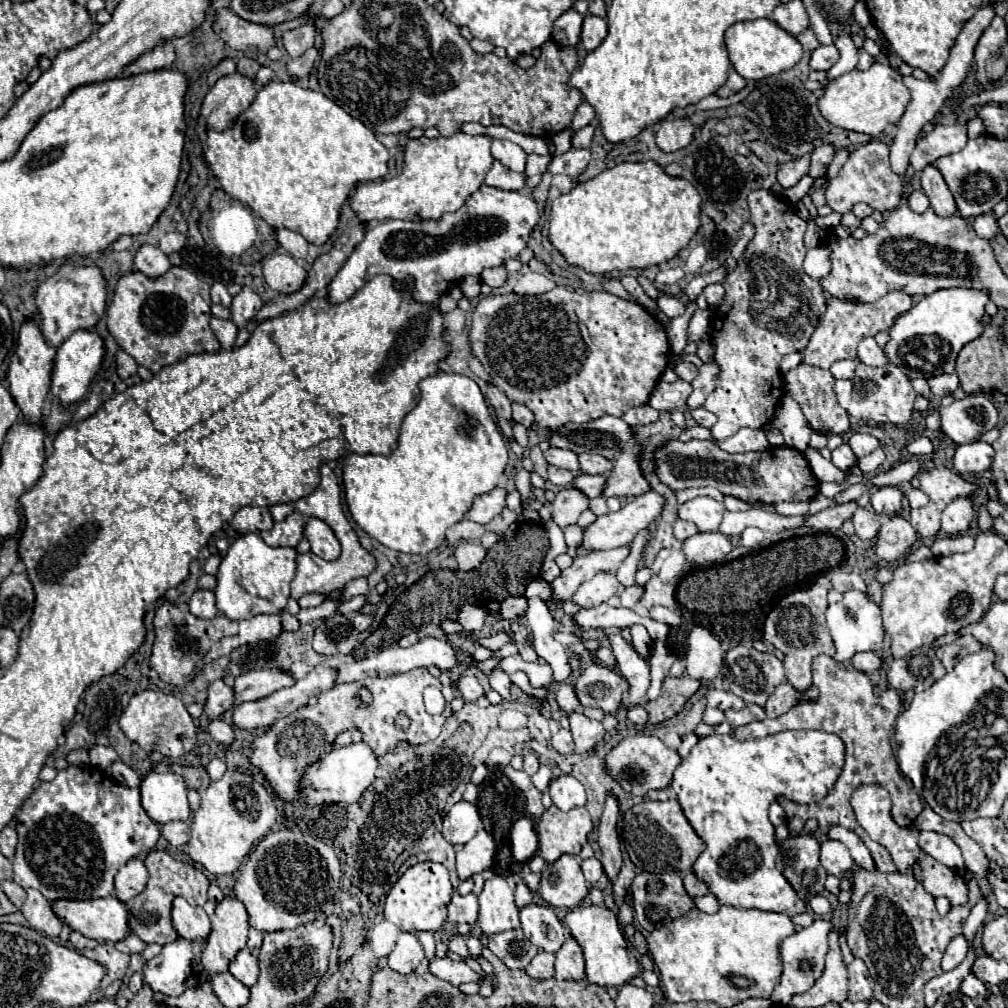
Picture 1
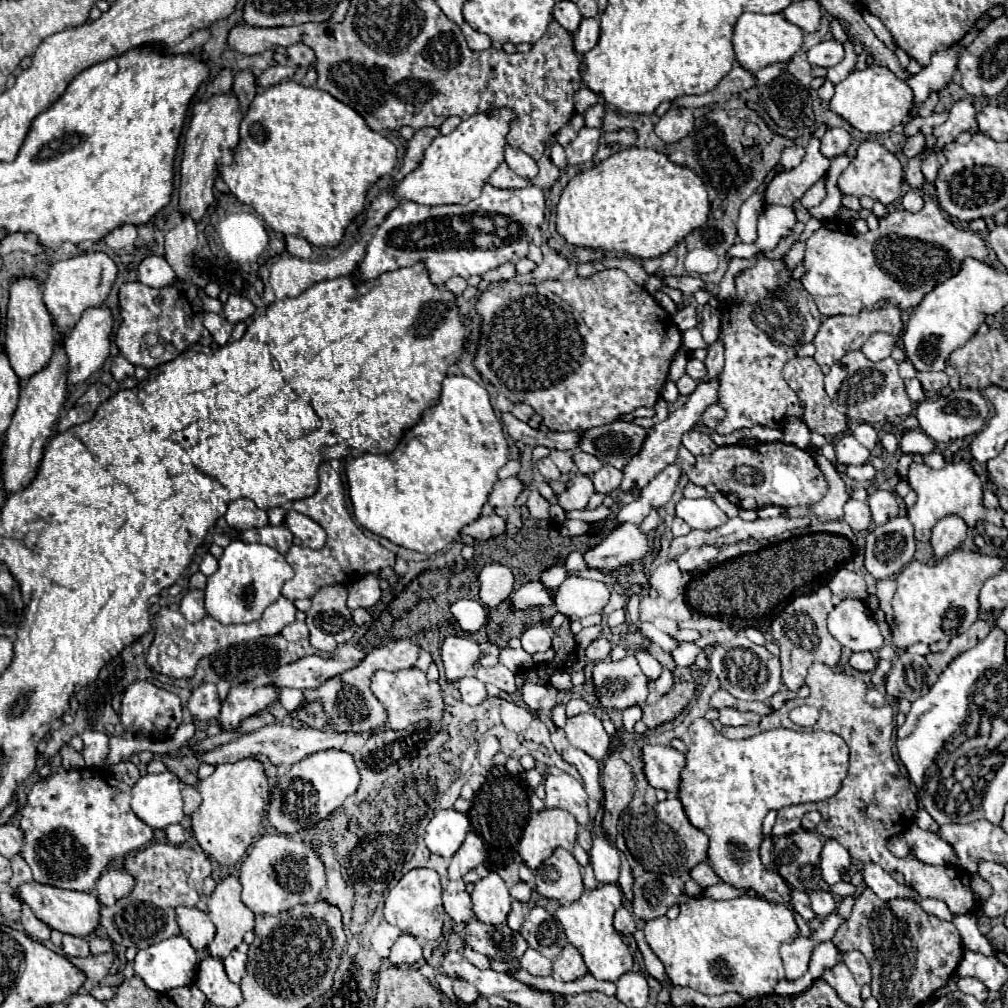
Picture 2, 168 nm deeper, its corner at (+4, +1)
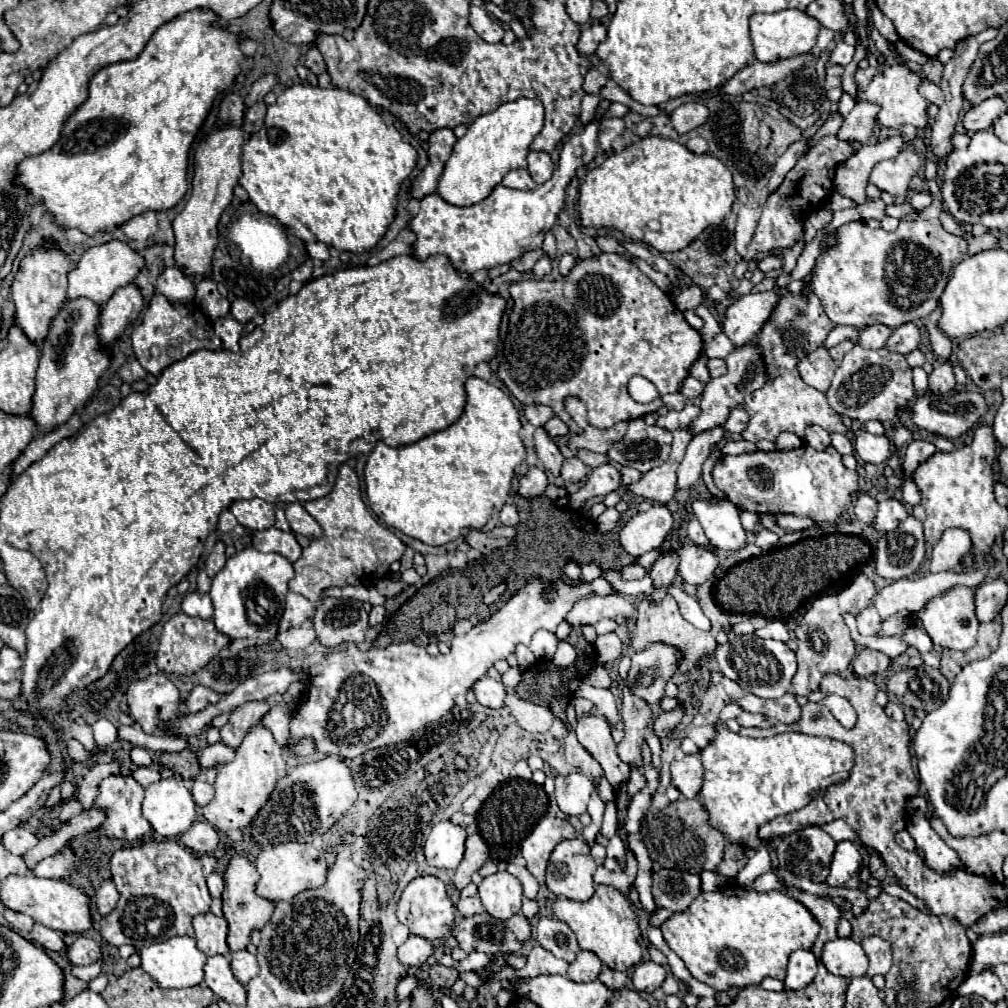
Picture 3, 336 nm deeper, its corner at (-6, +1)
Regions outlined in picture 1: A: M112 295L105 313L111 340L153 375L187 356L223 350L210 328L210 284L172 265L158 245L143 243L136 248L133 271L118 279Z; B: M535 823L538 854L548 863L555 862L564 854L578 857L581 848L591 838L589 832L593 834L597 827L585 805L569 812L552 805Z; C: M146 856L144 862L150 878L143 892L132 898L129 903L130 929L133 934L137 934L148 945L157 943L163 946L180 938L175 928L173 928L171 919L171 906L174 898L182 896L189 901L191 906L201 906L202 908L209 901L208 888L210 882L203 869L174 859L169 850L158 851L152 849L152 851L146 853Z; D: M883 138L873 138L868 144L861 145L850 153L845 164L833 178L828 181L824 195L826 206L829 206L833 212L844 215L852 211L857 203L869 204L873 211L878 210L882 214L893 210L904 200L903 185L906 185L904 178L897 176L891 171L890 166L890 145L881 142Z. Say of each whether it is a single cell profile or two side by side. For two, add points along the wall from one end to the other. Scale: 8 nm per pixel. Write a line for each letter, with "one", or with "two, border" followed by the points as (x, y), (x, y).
A: two, border (172, 265), (161, 275), (156, 276), (147, 275), (134, 268)
B: one
C: one
D: one

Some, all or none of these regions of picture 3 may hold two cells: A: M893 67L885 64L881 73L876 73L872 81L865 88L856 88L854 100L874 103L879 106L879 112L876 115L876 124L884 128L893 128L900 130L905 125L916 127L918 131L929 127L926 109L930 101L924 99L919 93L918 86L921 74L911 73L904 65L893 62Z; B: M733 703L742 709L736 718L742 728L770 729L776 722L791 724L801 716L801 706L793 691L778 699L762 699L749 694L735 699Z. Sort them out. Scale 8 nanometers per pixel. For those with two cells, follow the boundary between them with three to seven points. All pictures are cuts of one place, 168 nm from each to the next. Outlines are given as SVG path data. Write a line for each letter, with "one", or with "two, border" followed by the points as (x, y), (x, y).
A: one
B: two, border (742, 711), (747, 710), (759, 713), (776, 721)

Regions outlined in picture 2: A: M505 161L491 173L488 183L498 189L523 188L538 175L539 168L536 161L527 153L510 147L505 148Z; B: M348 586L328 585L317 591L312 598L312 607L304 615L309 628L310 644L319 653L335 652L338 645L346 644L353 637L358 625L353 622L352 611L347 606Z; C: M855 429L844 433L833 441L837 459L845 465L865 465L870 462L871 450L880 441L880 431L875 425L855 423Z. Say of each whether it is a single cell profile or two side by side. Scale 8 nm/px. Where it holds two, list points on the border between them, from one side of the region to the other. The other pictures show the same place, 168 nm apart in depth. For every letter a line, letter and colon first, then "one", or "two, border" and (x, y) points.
A: two, border (503, 162), (516, 173), (528, 183)
B: one
C: two, border (850, 431), (860, 442), (870, 450)

